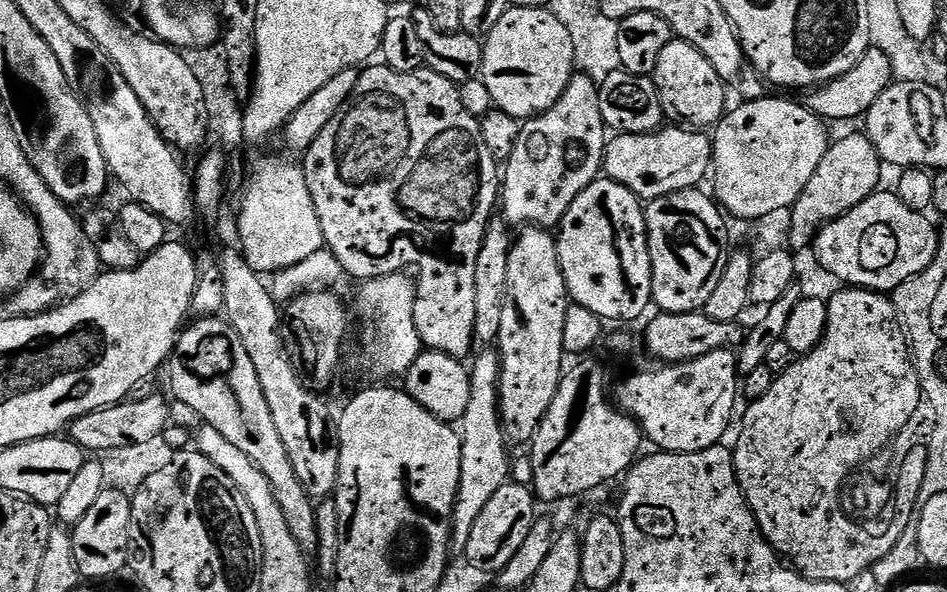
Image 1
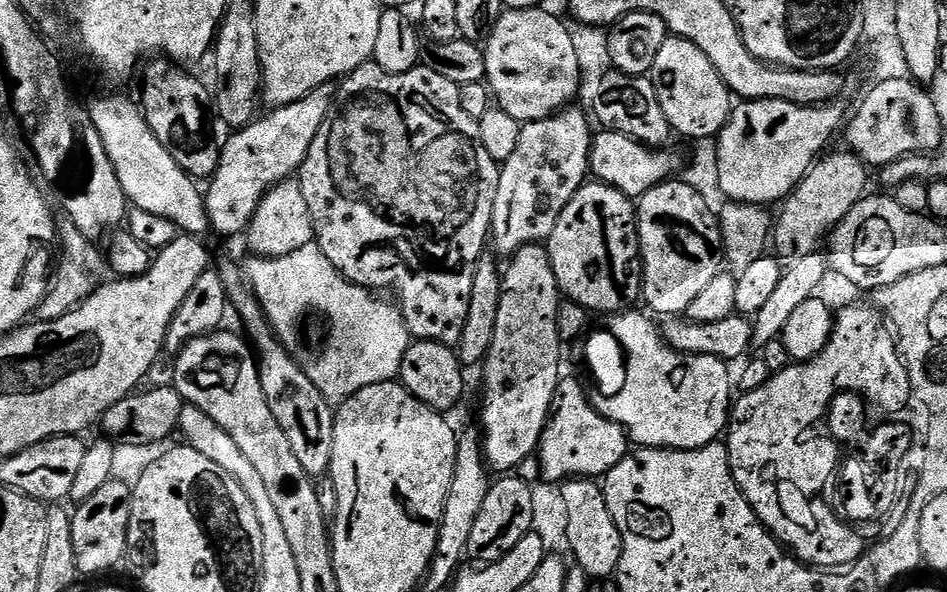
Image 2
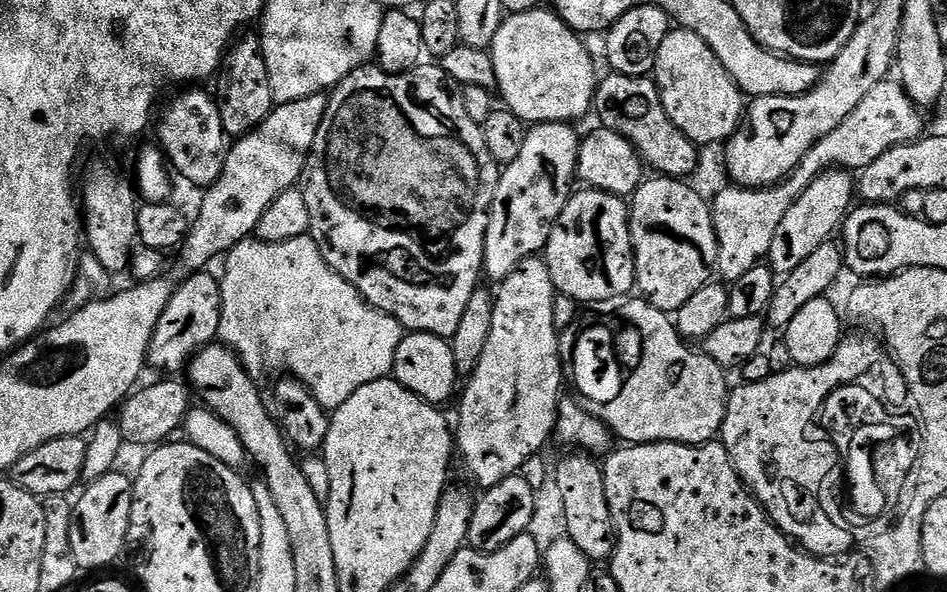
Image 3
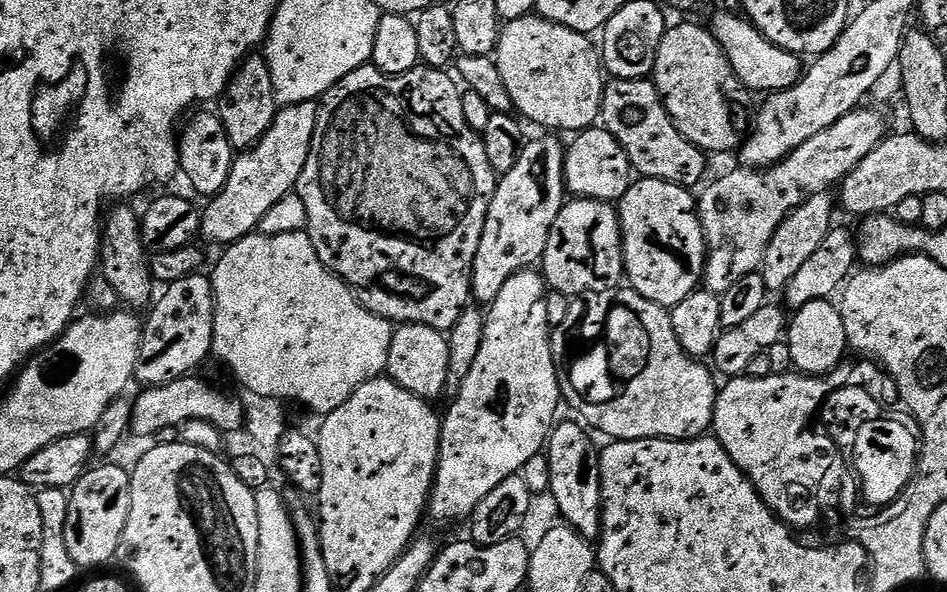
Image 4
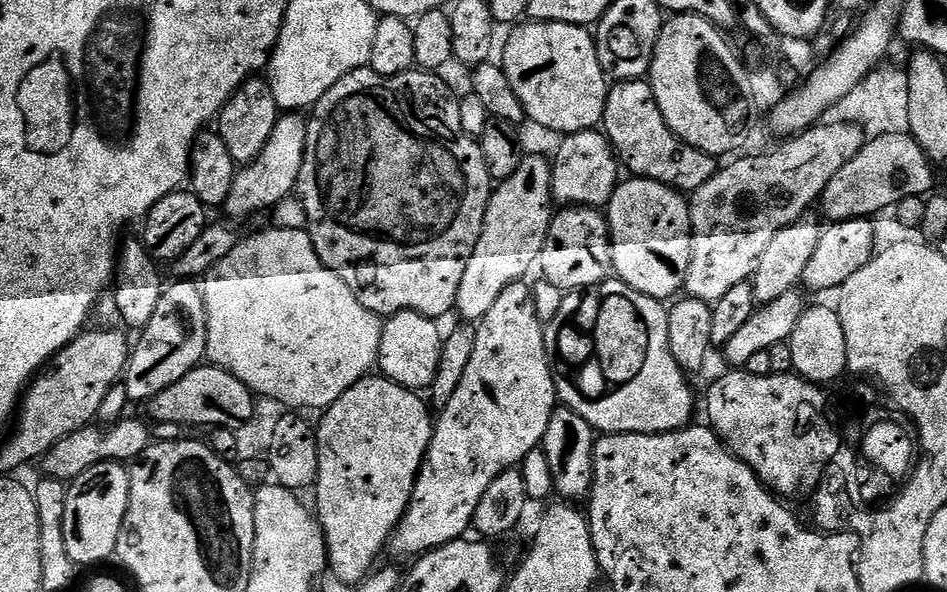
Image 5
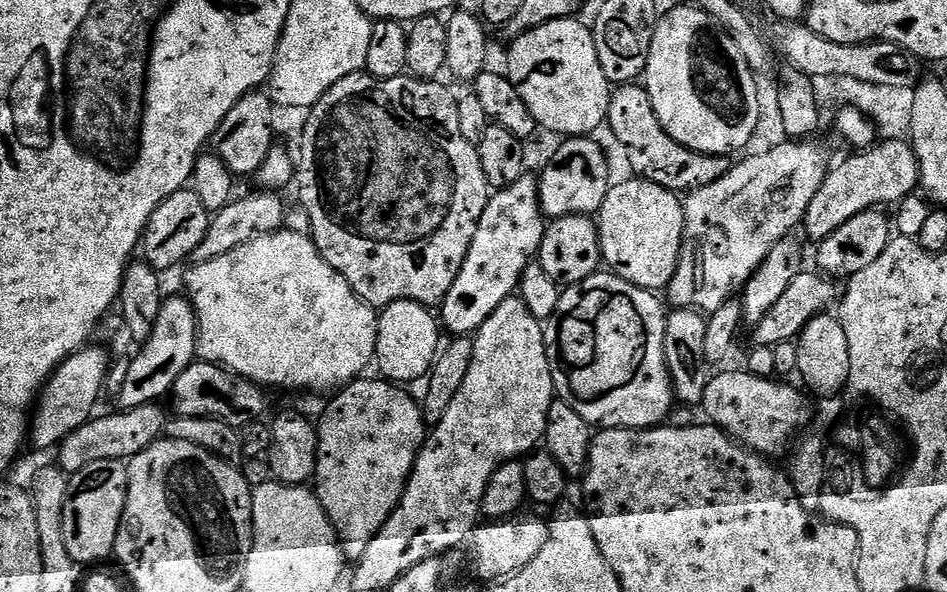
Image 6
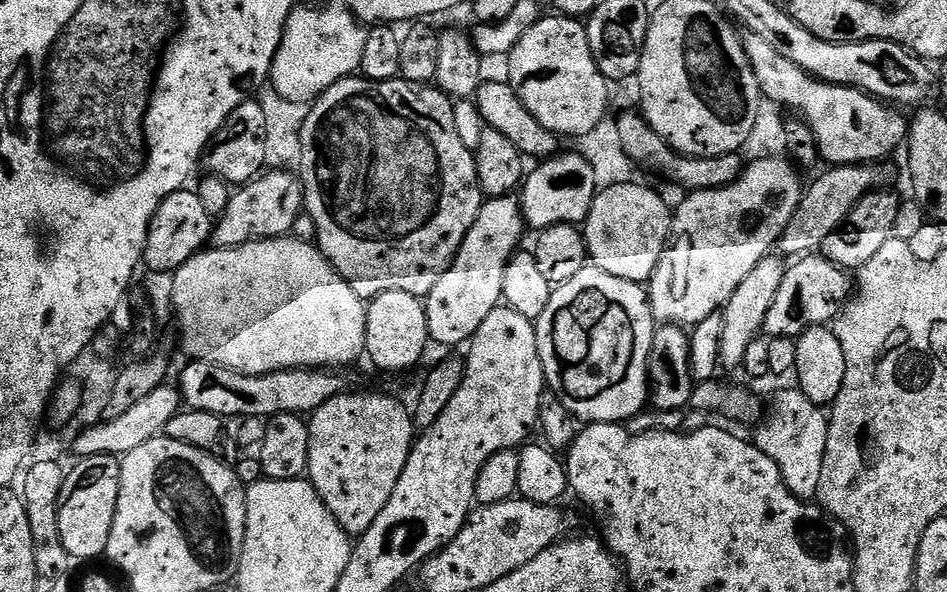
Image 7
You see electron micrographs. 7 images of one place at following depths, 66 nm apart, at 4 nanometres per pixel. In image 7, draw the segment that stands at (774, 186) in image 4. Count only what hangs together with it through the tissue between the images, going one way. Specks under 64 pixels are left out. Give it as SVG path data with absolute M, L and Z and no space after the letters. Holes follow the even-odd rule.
M783 155L751 161L744 173L734 182L721 188L701 192L688 192L680 205L675 205L672 218L670 243L660 259L654 277L655 283L664 284L665 296L651 297L652 312L660 324L695 326L702 318L721 311L729 298L742 286L750 270L758 266L779 245L780 236L786 230L798 202L802 202L805 181L800 181L797 165Z

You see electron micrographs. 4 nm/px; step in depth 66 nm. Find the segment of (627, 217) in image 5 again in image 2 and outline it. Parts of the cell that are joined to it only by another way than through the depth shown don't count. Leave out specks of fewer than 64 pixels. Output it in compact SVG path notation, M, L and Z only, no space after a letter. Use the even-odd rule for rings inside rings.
M683 179L665 180L663 184L651 188L645 196L639 197L636 204L636 229L640 239L640 263L644 265L643 303L648 303L657 317L676 318L687 313L690 302L694 302L694 298L698 298L698 294L702 294L702 290L706 290L706 286L718 278L726 264L724 239L714 208Z

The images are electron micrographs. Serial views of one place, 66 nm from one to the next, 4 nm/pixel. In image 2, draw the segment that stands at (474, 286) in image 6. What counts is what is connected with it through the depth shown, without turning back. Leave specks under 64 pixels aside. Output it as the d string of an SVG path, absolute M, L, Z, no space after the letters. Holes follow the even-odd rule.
M568 106L555 116L521 127L514 154L500 169L498 194L494 198L490 240L493 245L496 243L497 253L514 254L528 244L547 241L570 198L589 179L594 124L589 113L583 111L583 107Z

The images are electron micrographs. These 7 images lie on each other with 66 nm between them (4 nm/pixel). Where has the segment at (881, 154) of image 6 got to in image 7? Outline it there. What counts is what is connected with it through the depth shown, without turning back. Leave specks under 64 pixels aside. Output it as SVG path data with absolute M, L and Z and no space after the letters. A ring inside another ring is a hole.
M883 163L874 164L841 164L829 167L813 184L809 183L804 190L802 202L798 202L798 210L794 210L794 218L786 226L780 236L778 252L781 257L803 258L817 250L823 249L826 238L834 234L840 225L845 223L848 215L854 210L856 203L871 192L883 189L888 180L888 172Z

